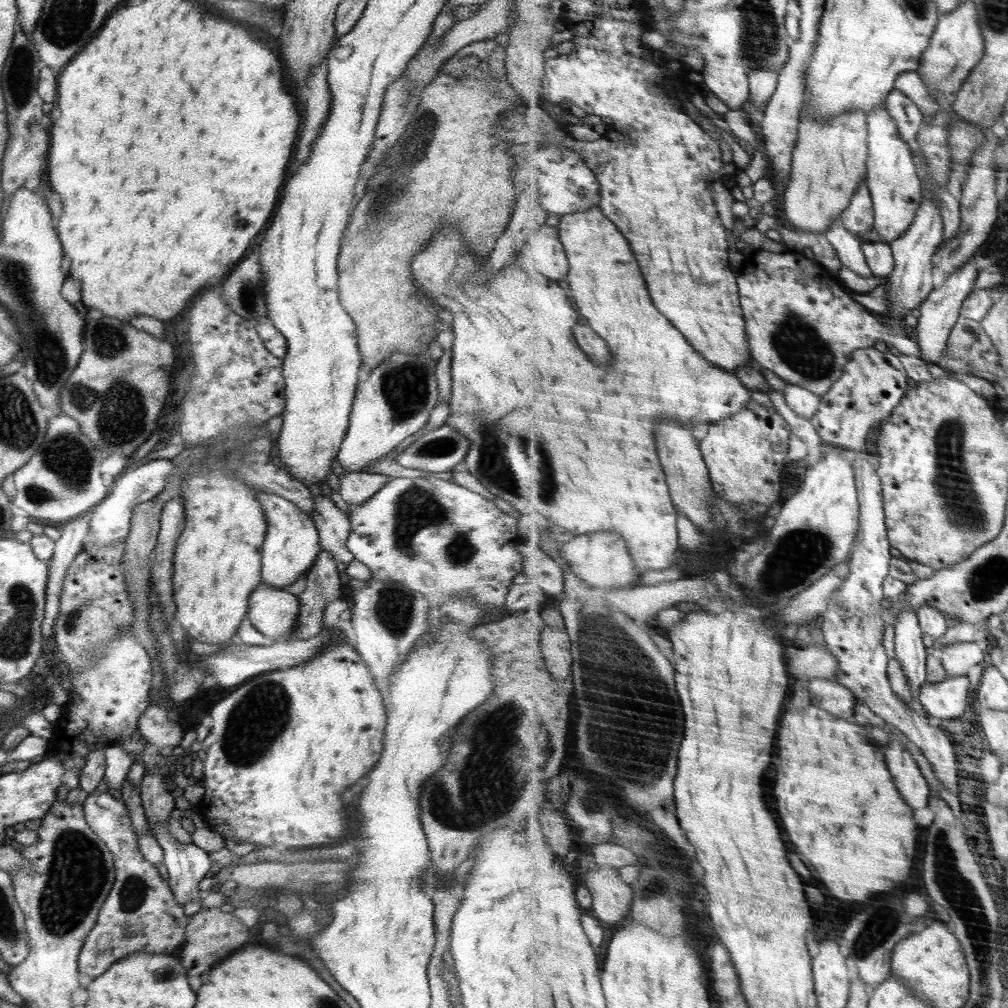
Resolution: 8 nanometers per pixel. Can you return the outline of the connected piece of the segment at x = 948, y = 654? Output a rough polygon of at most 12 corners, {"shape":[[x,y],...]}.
{"shape":[[958,642],[940,652],[949,678],[991,659],[978,642]]}

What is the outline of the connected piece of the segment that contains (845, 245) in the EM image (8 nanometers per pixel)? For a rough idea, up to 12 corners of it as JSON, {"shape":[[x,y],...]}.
{"shape":[[841,218],[826,236],[844,265],[862,276],[874,275],[862,238]]}

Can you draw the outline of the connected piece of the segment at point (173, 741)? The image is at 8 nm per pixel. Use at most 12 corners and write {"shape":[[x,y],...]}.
{"shape":[[150,703],[138,734],[158,748],[179,746],[185,735],[167,709]]}

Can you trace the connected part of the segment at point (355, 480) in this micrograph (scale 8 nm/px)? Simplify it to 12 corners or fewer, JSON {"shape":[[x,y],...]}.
{"shape":[[350,472],[339,477],[339,493],[363,504],[389,481],[379,473]]}

